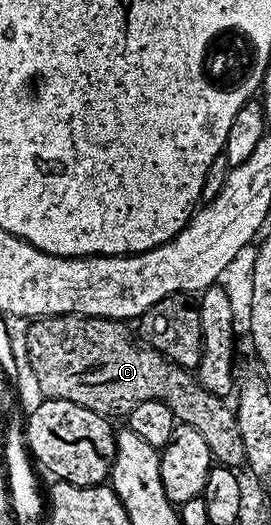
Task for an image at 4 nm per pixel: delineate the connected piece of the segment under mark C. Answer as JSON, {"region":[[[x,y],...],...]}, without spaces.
{"region":[[[78,315],[44,316],[33,320],[28,331],[28,351],[32,369],[44,397],[72,400],[103,415],[118,409],[122,415],[126,415],[143,401],[161,400],[171,409],[179,424],[198,429],[217,464],[233,469],[241,468],[245,464],[241,429],[238,427],[235,410],[229,404],[226,405],[227,400],[223,396],[210,393],[196,382],[195,376],[189,370],[176,366],[160,351],[146,345],[134,345],[126,327],[127,324],[118,319]]]}

